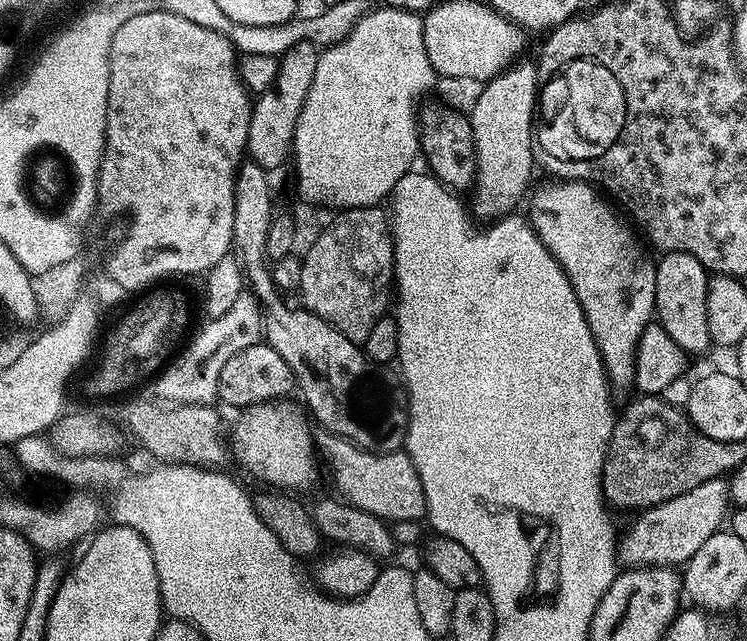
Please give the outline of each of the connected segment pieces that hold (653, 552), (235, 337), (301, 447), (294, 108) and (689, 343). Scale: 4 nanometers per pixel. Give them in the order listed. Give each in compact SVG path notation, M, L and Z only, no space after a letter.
M725 477L711 479L710 482L700 483L693 490L684 491L664 503L654 504L641 511L641 516L623 536L617 545L619 561L629 567L649 566L680 566L688 562L690 557L710 538L723 527L723 520L727 519L731 503L731 481Z
M243 294L226 314L220 318L209 319L205 324L205 328L184 349L181 347L167 361L163 371L151 381L152 392L156 395L153 397L157 401L211 405L218 397L218 378L222 374L222 366L226 366L226 362L230 362L234 354L242 354L246 346L257 344L264 330L264 317L256 297Z
M267 402L254 404L243 409L236 420L236 425L230 428L230 452L233 457L240 459L242 467L246 468L250 475L265 480L265 485L277 489L294 490L290 488L308 488L316 480L316 460L318 464L318 449L314 443L314 432L308 429L309 421L305 413L295 408L288 402Z
M313 39L310 40L296 42L283 56L281 54L277 63L276 77L271 87L259 93L259 96L253 101L251 117L248 119L245 151L249 159L266 172L280 167L291 155L297 119L300 117L305 96L312 85L314 71L317 69L319 60L319 47Z
M668 250L656 265L656 307L655 315L664 329L678 342L678 346L689 357L700 356L714 341L708 329L708 282L709 269L690 252Z

